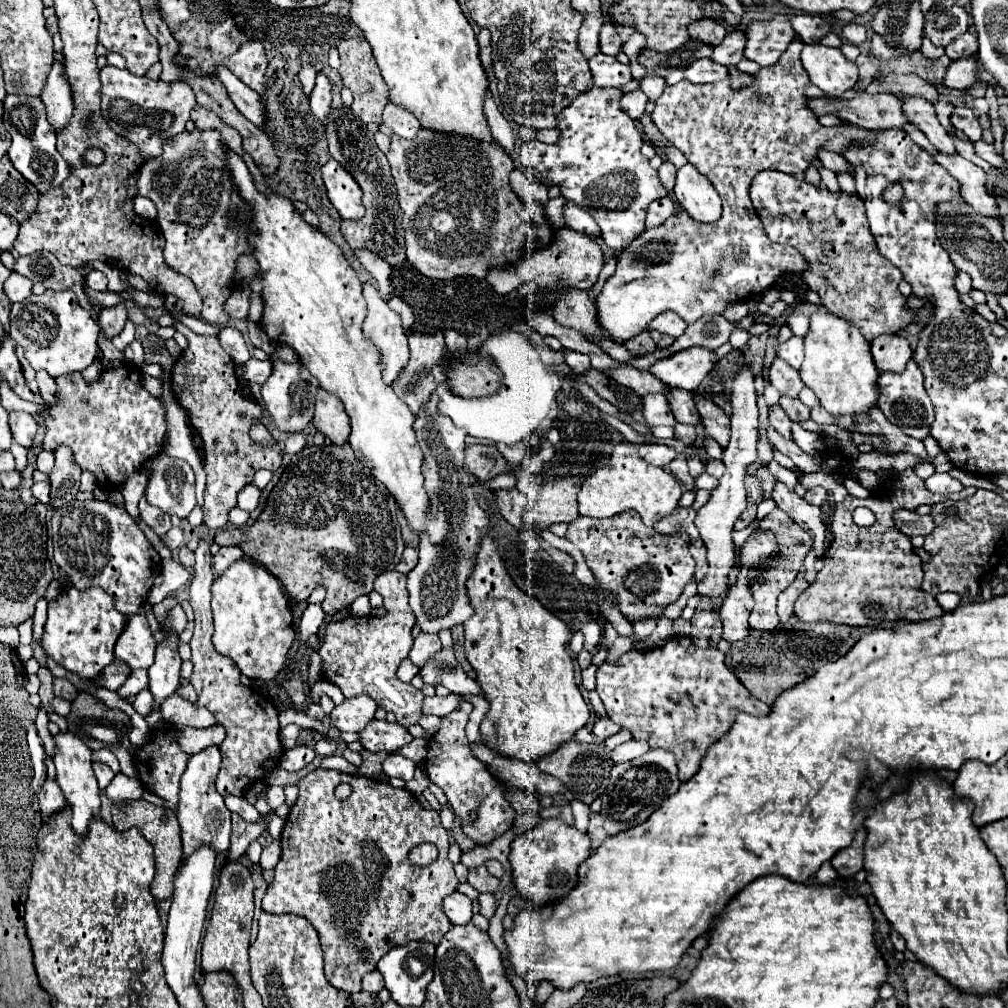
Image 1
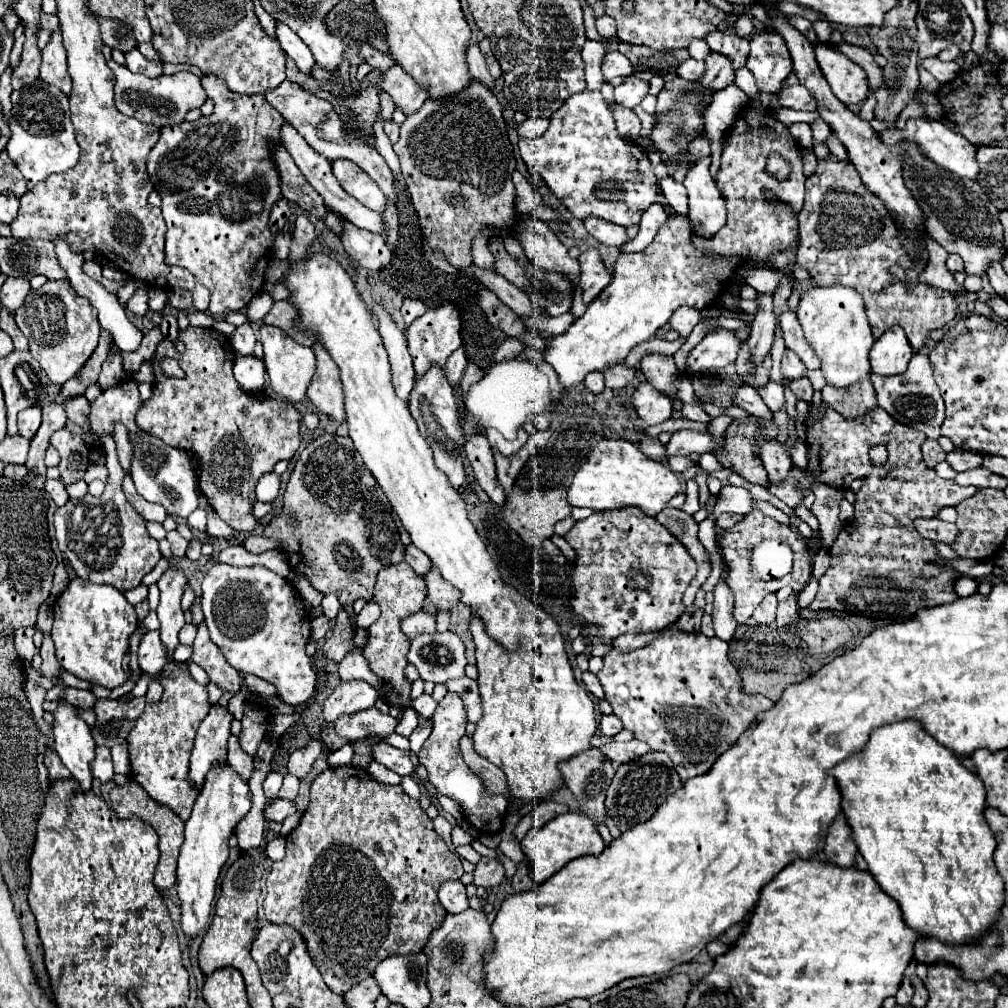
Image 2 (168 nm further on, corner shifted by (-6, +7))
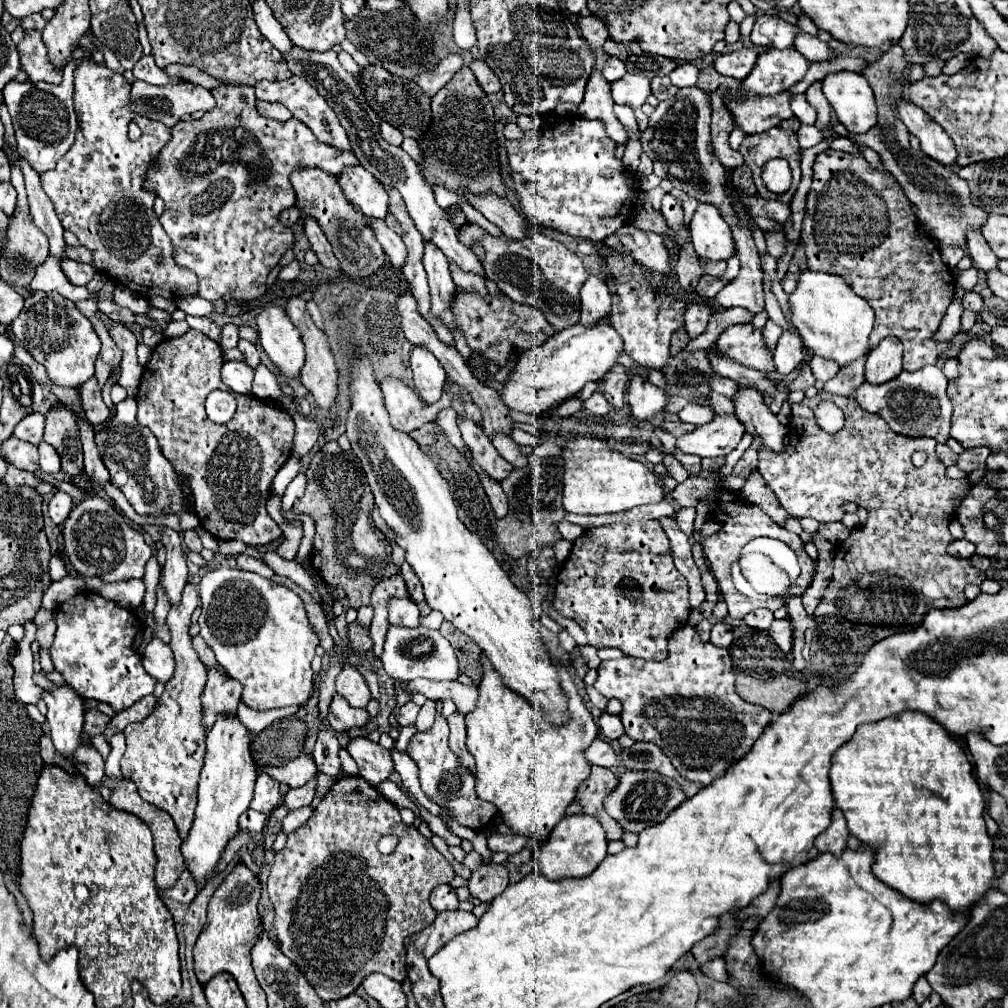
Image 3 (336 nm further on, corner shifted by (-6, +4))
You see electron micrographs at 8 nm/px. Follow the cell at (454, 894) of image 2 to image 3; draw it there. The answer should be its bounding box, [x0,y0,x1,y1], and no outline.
[430,885,458,913]

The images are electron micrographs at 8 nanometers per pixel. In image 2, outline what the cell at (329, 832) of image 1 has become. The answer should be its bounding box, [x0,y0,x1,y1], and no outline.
[262,766,462,996]

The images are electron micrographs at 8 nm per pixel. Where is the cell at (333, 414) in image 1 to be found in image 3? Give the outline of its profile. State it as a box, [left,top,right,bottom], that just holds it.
[286,297,338,409]

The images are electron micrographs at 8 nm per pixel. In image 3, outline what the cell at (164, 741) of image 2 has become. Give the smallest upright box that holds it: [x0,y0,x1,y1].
[122,583,206,837]

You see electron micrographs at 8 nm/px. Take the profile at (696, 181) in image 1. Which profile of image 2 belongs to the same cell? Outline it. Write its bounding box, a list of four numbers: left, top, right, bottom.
[684,160,726,238]

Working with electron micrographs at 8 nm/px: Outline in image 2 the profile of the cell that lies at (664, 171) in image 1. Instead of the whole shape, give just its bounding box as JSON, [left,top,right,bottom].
[660,178,688,218]

